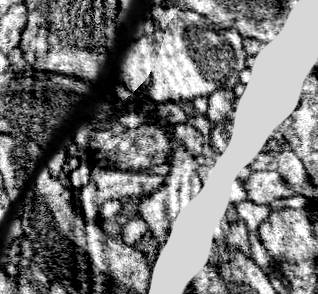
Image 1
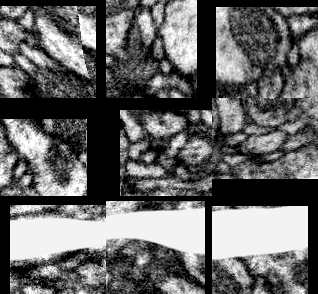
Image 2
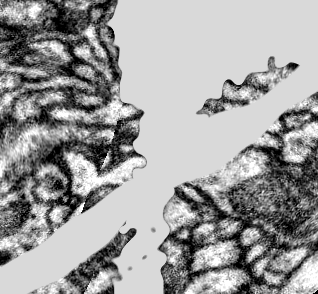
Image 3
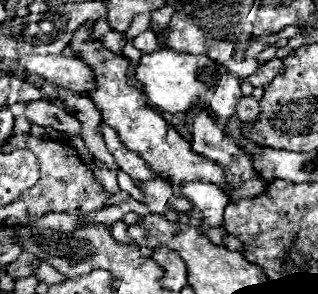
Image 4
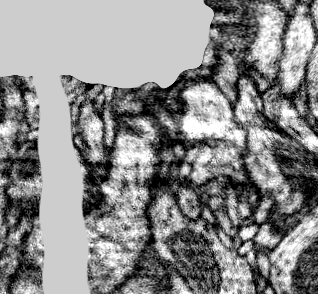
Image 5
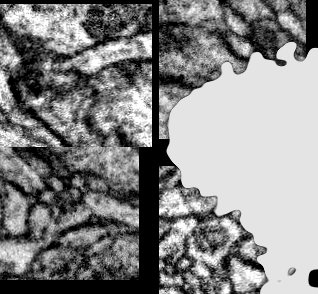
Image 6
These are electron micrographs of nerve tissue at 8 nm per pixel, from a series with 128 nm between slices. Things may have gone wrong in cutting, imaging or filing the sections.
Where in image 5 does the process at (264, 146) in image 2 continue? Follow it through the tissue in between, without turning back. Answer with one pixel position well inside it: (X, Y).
(89, 122)

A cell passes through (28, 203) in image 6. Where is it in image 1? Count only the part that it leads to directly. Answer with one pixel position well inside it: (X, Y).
(176, 203)

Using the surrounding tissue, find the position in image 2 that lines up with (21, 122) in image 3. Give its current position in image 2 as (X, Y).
(253, 141)

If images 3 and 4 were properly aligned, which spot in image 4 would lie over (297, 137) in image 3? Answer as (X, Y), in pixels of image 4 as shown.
(29, 63)

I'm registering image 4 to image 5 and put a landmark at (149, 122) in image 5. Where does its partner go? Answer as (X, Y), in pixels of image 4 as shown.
(144, 128)

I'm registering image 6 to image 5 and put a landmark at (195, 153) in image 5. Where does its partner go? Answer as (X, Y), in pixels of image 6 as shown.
(11, 243)

